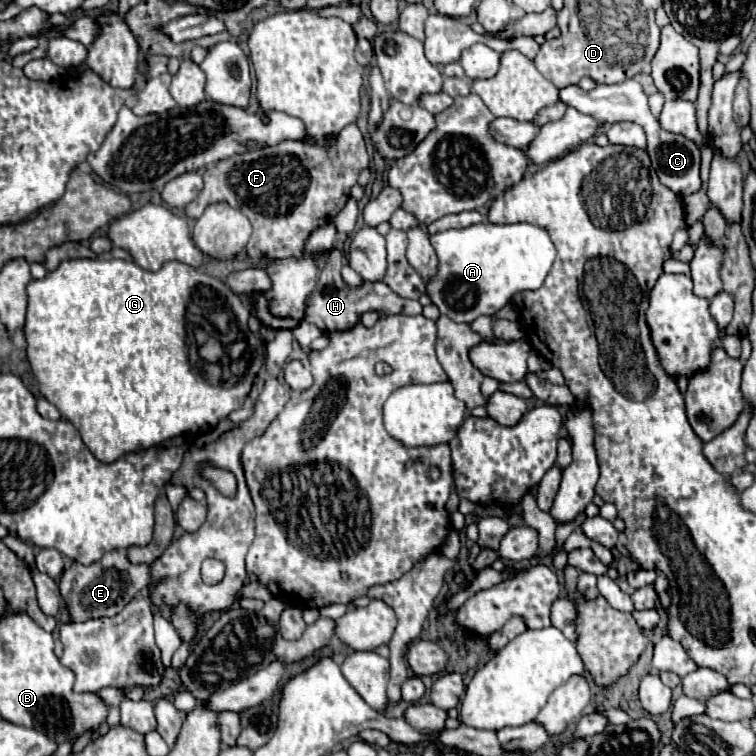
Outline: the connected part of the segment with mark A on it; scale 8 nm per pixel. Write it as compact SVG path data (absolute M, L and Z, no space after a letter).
M480 223L464 229L448 229L430 235L438 257L438 271L428 279L426 295L442 315L456 323L472 323L480 315L498 313L514 293L538 289L556 257L554 243L546 229L514 223Z

